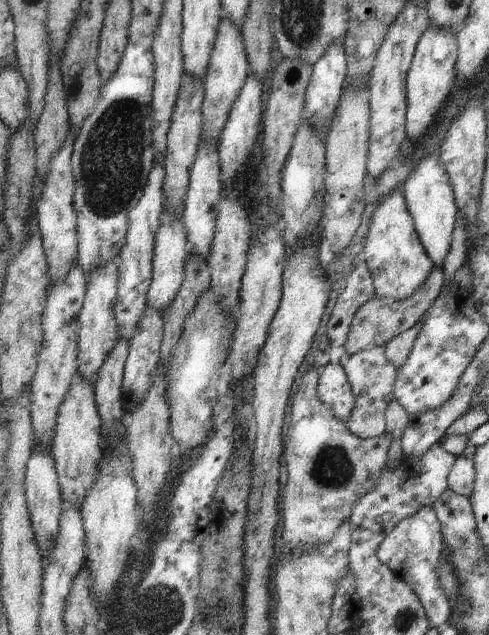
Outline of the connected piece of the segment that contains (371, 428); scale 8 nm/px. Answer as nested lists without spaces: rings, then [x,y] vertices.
[[[374,347],[353,354],[343,366],[357,400],[354,414],[346,423],[348,428],[360,438],[376,438],[387,433],[386,411],[396,398],[395,388],[399,369],[395,367],[394,363],[391,363],[390,359],[387,359],[385,347]]]

